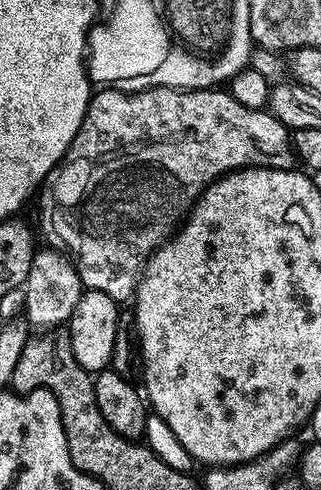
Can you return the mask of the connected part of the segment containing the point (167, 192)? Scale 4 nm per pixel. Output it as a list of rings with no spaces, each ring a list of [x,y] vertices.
[[[149,87],[145,91],[99,89],[92,94],[81,129],[77,129],[77,137],[73,137],[63,160],[42,188],[43,215],[51,222],[52,233],[74,256],[73,262],[86,290],[100,291],[116,301],[130,300],[143,278],[148,259],[186,220],[207,184],[214,183],[229,171],[244,167],[276,167],[289,171],[296,163],[289,128],[277,121],[270,111],[237,101],[230,90],[178,87]]]

